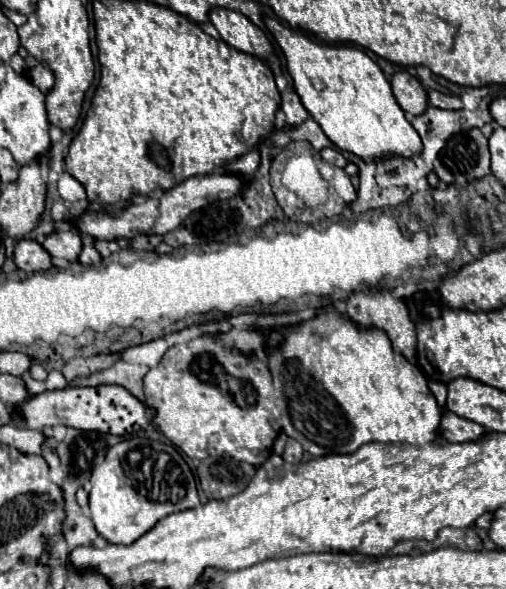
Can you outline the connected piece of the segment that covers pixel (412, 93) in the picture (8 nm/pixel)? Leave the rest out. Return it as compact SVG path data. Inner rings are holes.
M398 71L392 75L390 79L392 85L392 93L398 101L398 105L408 113L408 115L420 115L426 107L426 91L422 89L420 81L416 77L412 77L406 71Z

